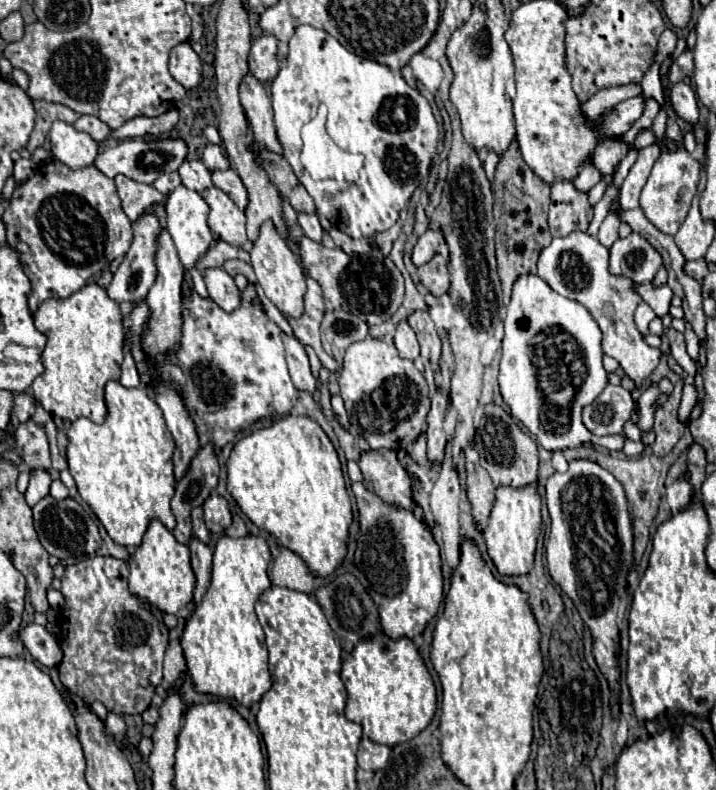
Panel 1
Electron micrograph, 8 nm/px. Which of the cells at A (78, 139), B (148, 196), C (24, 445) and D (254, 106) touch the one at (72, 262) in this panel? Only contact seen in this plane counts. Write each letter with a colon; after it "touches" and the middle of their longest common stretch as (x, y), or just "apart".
A: touches (72, 167)
B: touches (120, 200)
C: apart
D: apart

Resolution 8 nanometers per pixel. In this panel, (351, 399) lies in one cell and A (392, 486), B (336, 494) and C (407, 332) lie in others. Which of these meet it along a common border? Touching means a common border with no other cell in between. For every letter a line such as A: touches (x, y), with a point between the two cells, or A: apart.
A: touches (384, 447)
B: apart
C: touches (400, 355)

